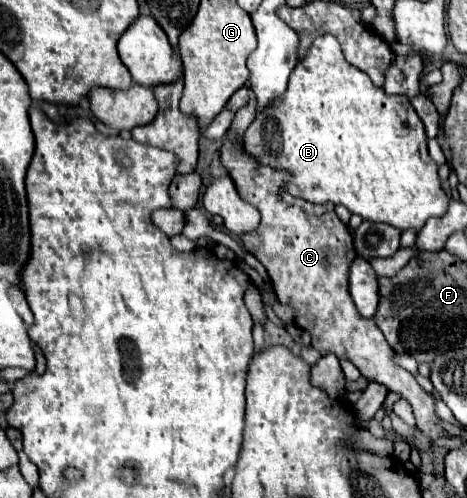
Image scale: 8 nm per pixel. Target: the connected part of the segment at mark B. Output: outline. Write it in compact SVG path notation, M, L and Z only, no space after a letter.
M318 36L316 42L312 44L312 48L308 50L306 58L302 62L298 62L298 66L292 70L290 82L288 82L288 90L282 96L282 102L278 106L272 106L270 110L266 110L266 114L258 114L258 118L254 118L254 122L248 126L248 130L244 134L244 148L258 164L290 172L290 182L286 182L284 190L290 192L296 198L304 198L304 200L316 202L316 204L326 204L326 202L342 204L352 214L358 214L368 222L384 222L384 224L390 224L390 226L394 226L394 228L398 228L402 232L408 230L408 228L418 232L428 218L442 218L446 214L446 210L448 210L448 200L450 200L448 194L444 192L442 184L440 184L438 166L434 164L434 160L428 154L426 140L428 138L426 138L424 124L418 118L418 114L412 108L408 98L404 98L404 96L388 96L388 94L384 94L382 88L372 86L372 80L364 72L360 72L356 66L346 62L346 58L344 58L344 54L340 50L340 44L338 44L338 40L334 36Z

